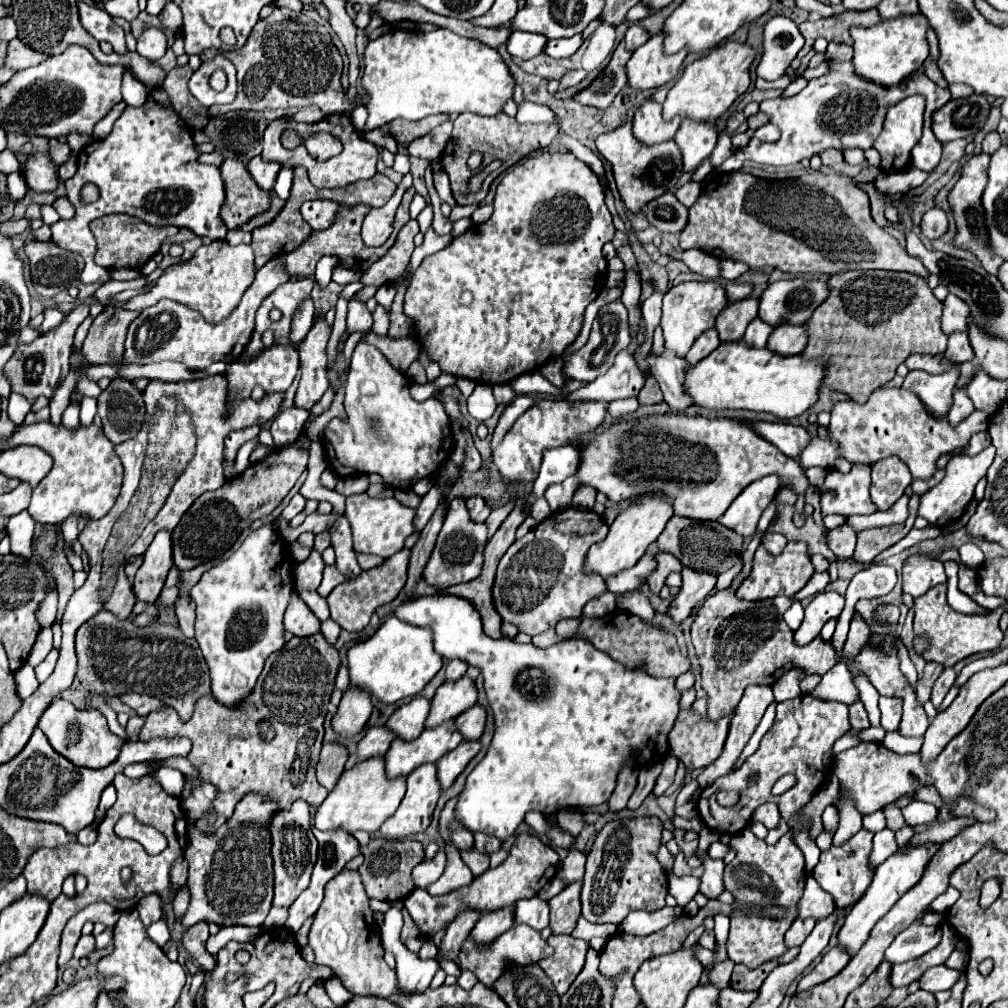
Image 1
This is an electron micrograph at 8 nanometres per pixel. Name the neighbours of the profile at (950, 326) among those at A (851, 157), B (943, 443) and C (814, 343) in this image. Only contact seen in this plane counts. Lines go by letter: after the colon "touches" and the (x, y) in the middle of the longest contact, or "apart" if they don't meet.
A: apart
B: apart
C: touches (940, 321)

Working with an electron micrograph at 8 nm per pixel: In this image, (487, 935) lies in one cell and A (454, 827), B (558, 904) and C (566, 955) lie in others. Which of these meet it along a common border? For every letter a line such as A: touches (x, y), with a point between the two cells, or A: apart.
A: apart
B: apart
C: apart

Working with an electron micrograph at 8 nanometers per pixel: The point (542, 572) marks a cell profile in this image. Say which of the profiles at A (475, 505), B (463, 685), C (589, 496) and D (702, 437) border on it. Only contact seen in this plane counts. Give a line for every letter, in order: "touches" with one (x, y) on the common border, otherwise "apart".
A: apart
B: apart
C: touches (581, 509)
D: touches (561, 509)

